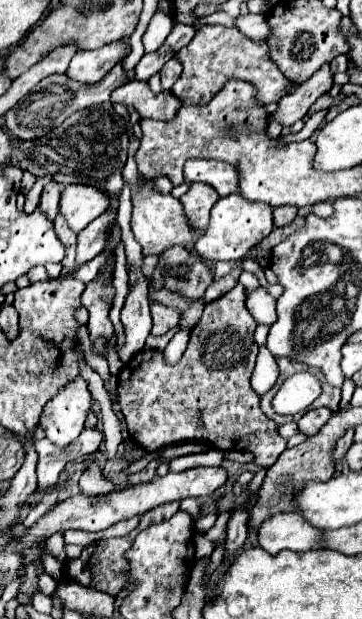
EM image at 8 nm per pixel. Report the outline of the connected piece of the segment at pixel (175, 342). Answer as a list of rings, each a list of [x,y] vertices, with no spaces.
[[[180,329],[180,331],[170,339],[170,343],[168,343],[166,349],[164,349],[166,365],[174,365],[174,363],[178,363],[178,359],[182,359],[182,355],[184,355],[184,351],[186,351],[186,345],[188,345],[188,335],[190,335],[188,329]]]

